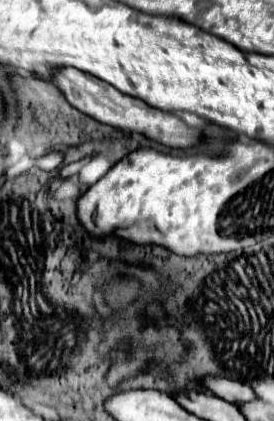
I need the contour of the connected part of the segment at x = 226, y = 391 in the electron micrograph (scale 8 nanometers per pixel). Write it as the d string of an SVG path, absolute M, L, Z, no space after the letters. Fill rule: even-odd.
M206 378L206 388L212 390L218 398L232 404L244 404L258 398L252 386L228 378Z

